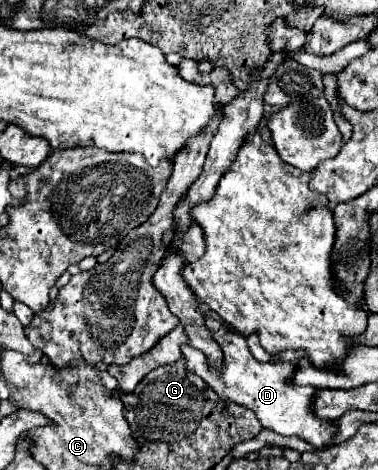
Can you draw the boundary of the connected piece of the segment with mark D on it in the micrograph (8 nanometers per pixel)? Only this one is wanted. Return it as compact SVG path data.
M206 316L206 322L214 334L214 340L222 346L224 364L220 372L210 370L202 352L186 344L182 346L182 356L188 360L190 372L198 374L222 400L230 400L250 408L264 428L270 428L282 436L298 436L308 444L312 444L314 448L326 448L332 444L338 426L332 420L324 420L314 414L314 396L318 390L314 386L292 384L292 376L296 374L298 364L282 362L282 360L272 360L268 364L262 364L250 354L246 338L240 332L236 332L226 322L212 316Z

